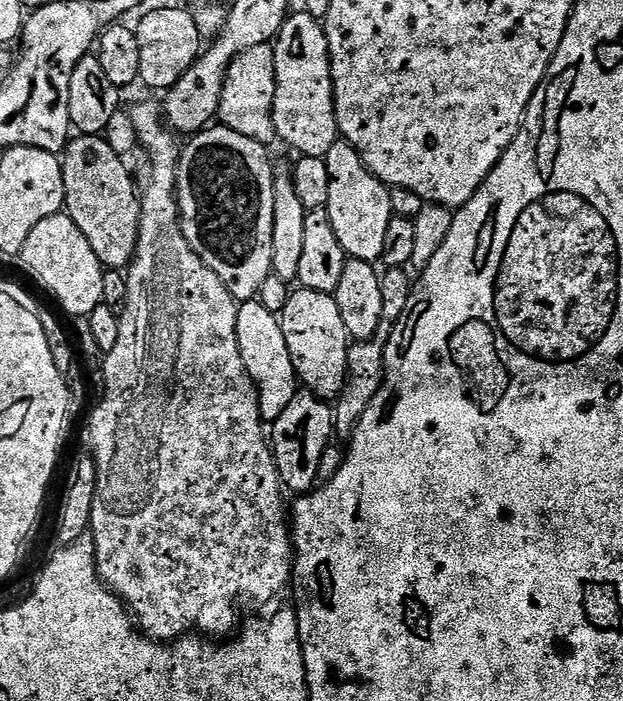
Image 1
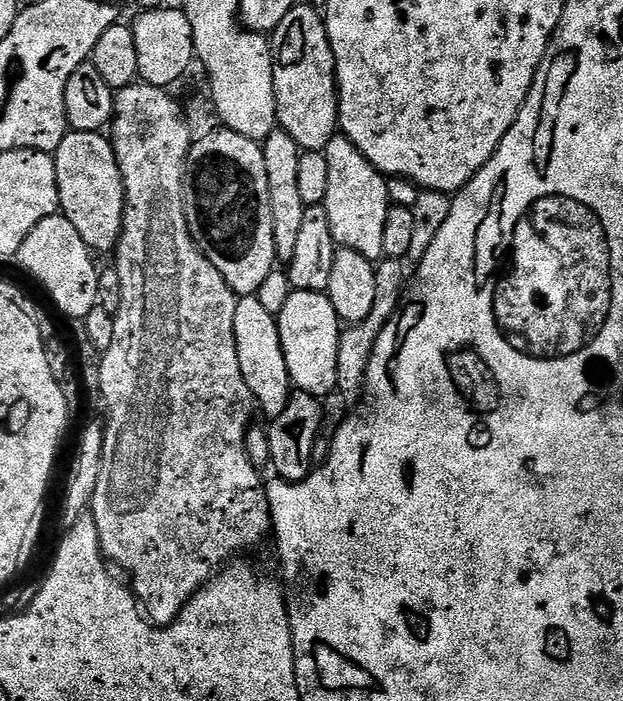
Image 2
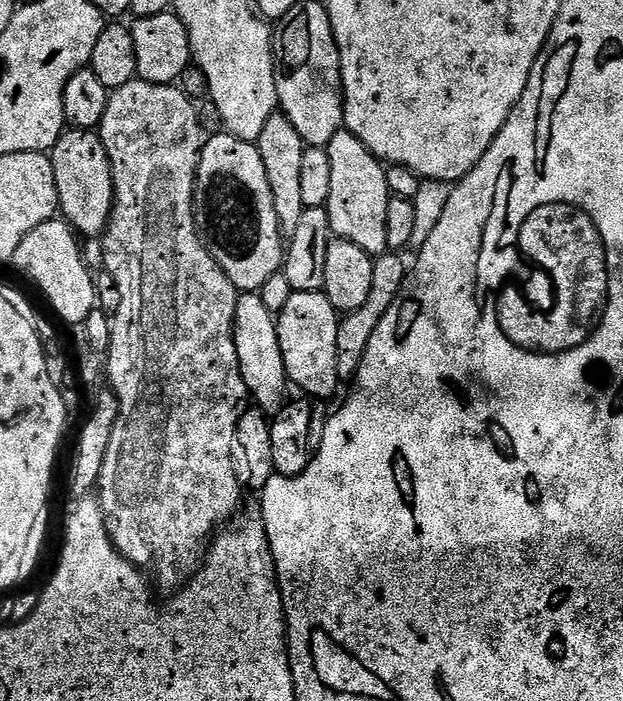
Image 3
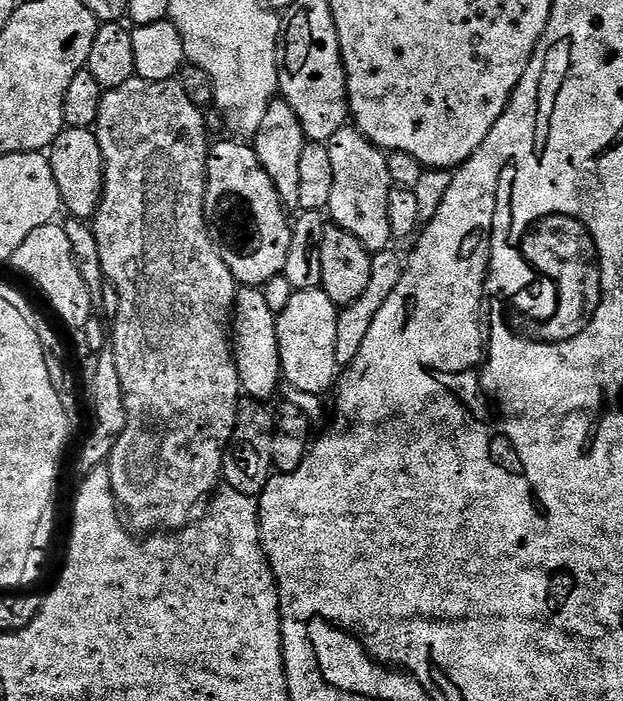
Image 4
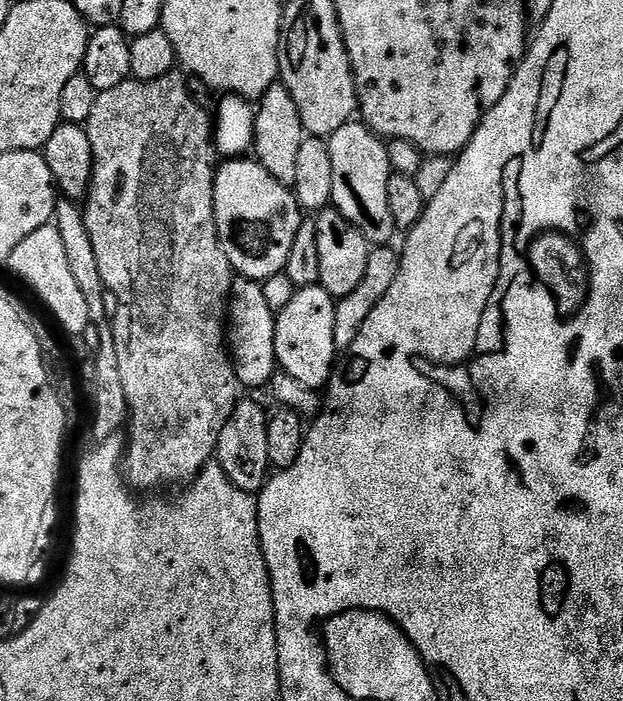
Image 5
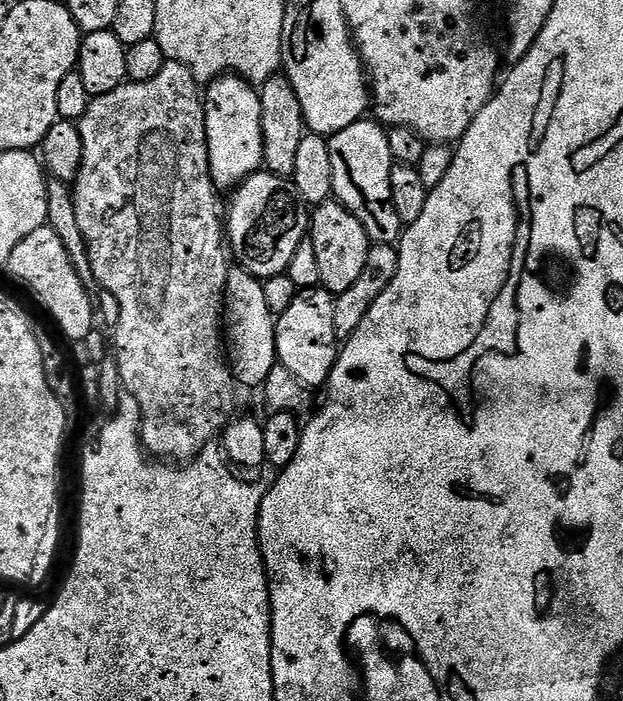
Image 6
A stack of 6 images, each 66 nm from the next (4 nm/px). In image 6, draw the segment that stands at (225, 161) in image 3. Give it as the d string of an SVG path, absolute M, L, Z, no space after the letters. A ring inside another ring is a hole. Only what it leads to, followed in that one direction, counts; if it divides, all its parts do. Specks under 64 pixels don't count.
M267 170L252 173L242 185L243 191L248 193L244 196L244 228L240 228L236 233L231 233L230 248L238 259L239 267L245 268L250 275L261 278L272 276L283 276L288 271L290 262L298 250L298 246L305 243L310 232L310 208L296 194L296 185L291 179L283 176L273 176Z

